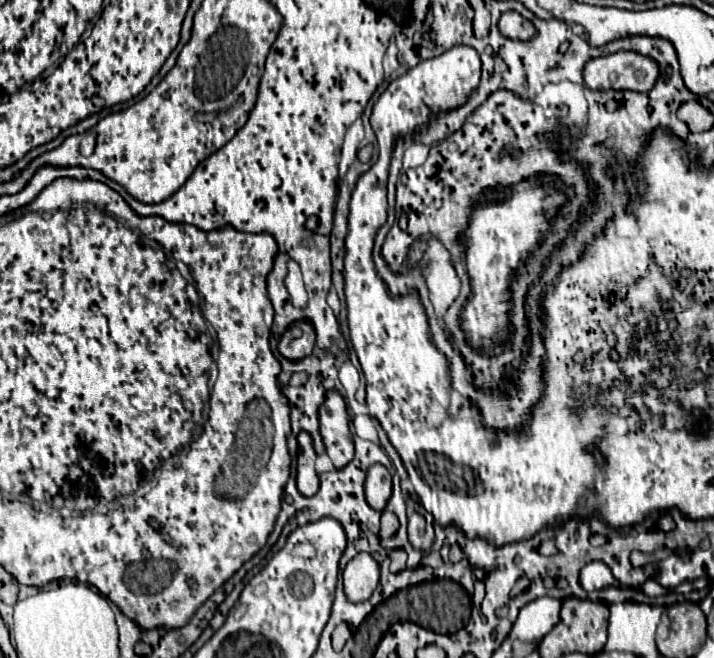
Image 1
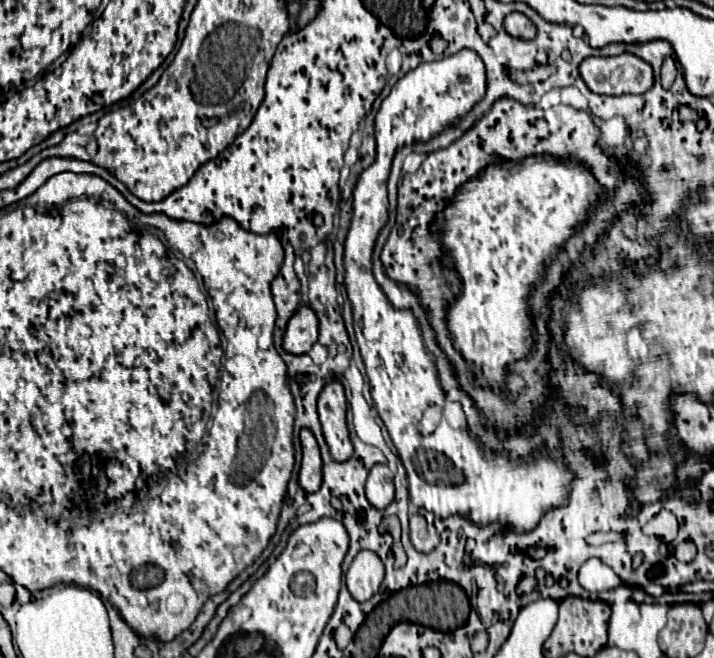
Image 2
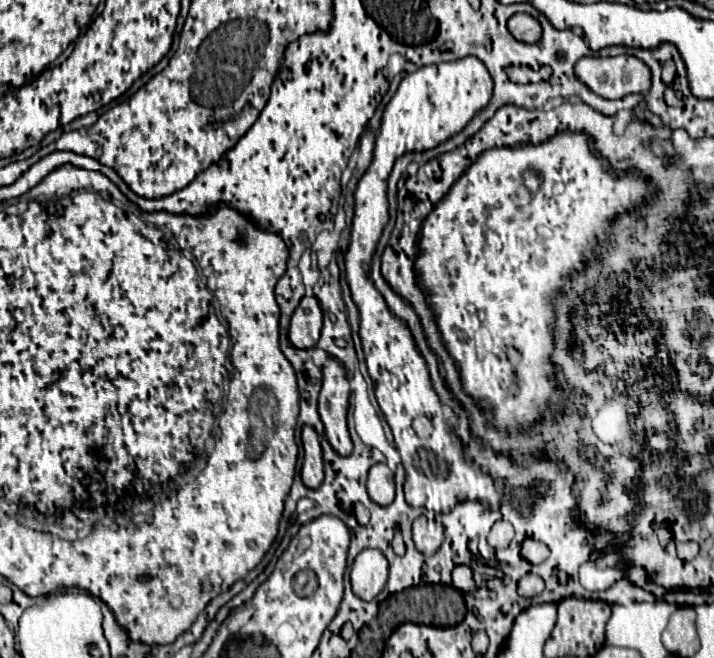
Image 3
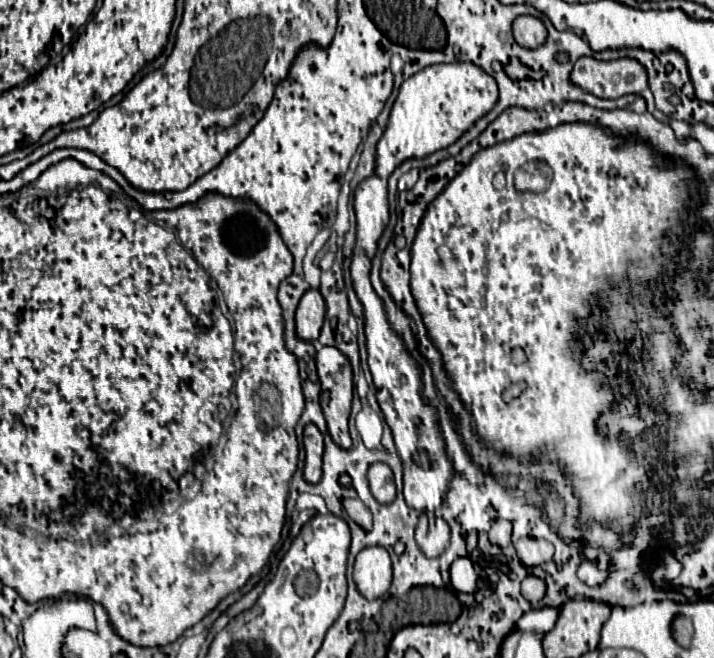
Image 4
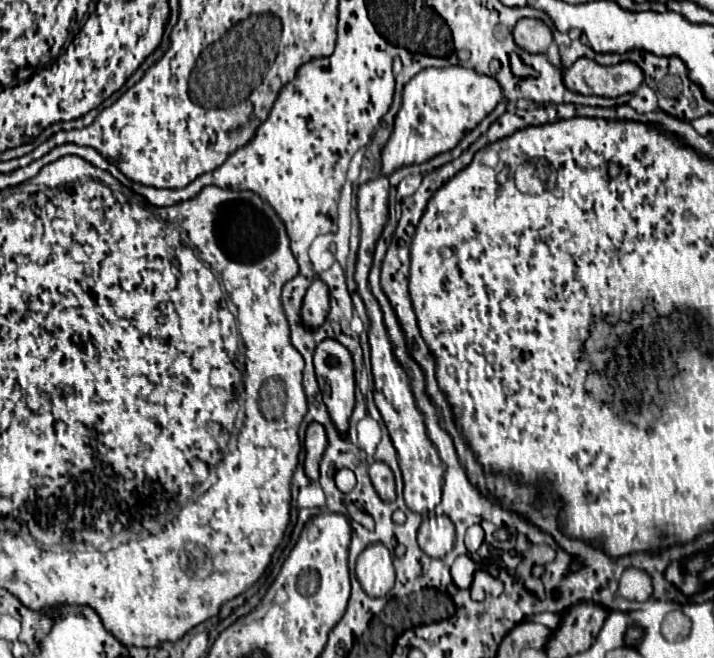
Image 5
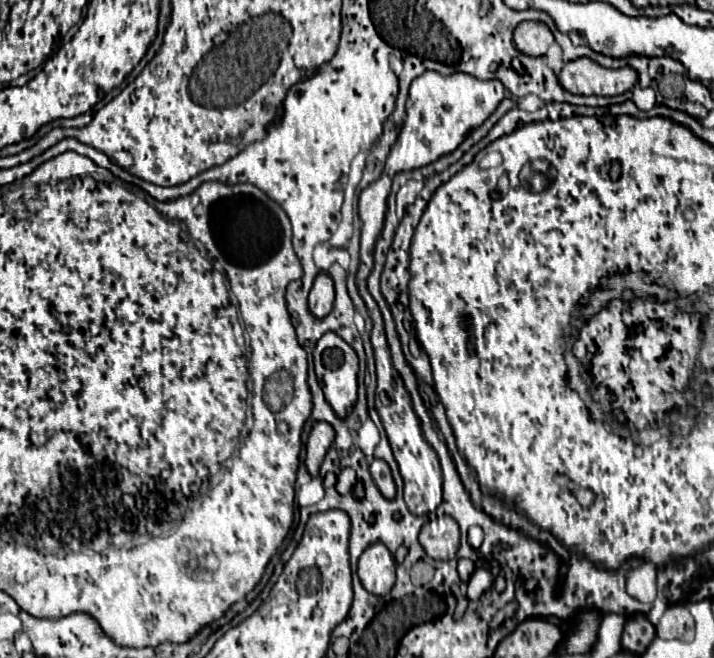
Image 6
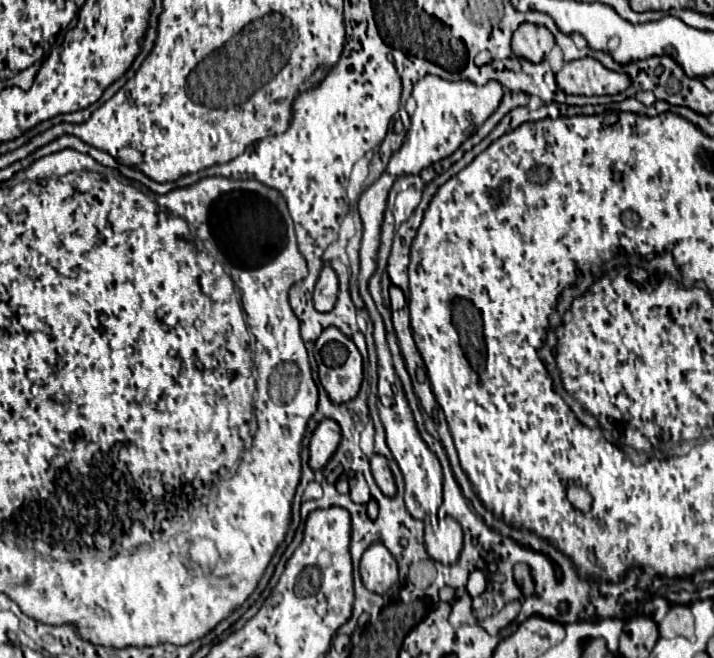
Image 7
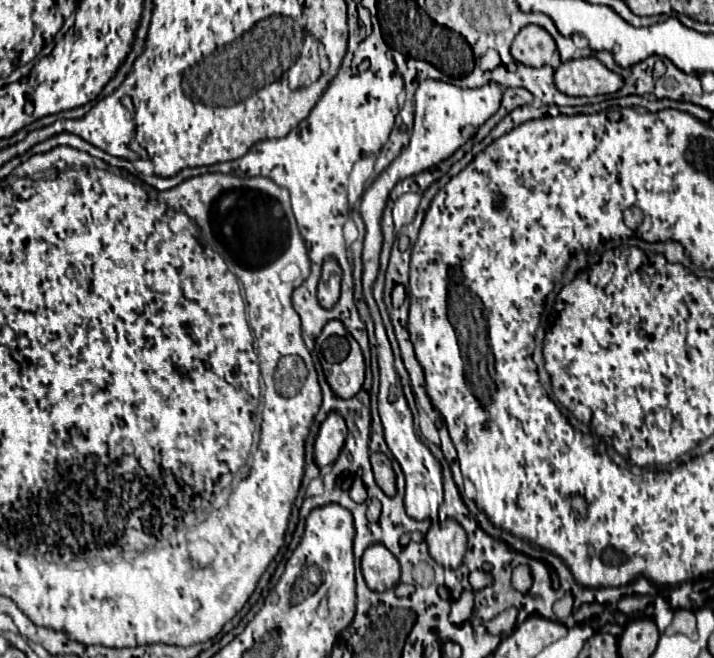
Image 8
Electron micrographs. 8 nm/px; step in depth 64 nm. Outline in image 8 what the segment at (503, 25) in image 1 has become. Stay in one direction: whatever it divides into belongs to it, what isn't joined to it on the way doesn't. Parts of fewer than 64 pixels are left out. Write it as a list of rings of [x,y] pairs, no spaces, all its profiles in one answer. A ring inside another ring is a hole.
[[[524,26],[512,42],[512,56],[516,62],[532,68],[540,68],[550,62],[556,52],[552,36],[540,26]]]

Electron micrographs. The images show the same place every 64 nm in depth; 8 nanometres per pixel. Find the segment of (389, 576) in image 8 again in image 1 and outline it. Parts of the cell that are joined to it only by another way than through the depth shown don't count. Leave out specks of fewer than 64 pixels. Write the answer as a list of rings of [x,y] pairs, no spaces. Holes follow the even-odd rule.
[[[360,552],[342,572],[344,592],[350,602],[364,602],[372,596],[380,582],[380,566],[368,552]]]

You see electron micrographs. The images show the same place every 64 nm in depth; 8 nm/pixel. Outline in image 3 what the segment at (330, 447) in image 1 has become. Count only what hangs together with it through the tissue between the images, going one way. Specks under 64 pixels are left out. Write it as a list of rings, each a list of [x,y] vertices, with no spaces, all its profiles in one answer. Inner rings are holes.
[[[328,356],[322,366],[322,390],[318,398],[318,412],[326,428],[326,436],[332,448],[340,456],[352,452],[352,440],[346,428],[350,398],[350,380],[346,376],[344,364],[334,356]]]

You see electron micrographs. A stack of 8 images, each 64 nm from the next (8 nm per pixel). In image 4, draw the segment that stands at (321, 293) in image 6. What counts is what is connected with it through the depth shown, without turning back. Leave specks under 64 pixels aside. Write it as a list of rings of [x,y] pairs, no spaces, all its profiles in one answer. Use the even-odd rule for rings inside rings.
[[[310,288],[296,310],[296,332],[298,338],[314,342],[320,334],[322,322],[326,316],[326,304],[324,298],[320,296],[320,288]]]

